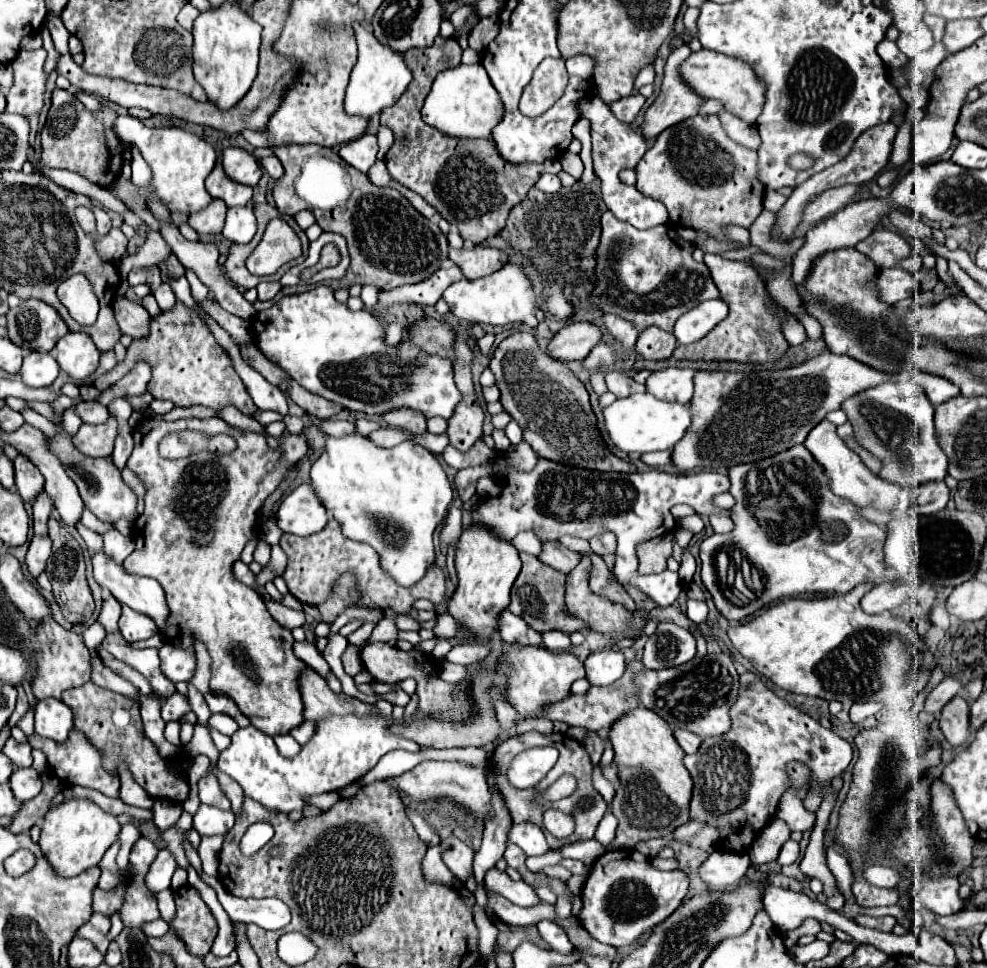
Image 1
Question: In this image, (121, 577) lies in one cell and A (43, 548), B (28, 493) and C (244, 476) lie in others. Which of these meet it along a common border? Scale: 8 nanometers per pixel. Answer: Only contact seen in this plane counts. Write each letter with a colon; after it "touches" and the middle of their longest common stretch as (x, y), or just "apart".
A: apart
B: apart
C: touches (159, 585)

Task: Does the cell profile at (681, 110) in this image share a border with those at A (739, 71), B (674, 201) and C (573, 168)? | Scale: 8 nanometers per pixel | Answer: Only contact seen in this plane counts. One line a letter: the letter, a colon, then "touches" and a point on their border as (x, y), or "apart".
A: touches (685, 82)
B: touches (673, 125)
C: apart

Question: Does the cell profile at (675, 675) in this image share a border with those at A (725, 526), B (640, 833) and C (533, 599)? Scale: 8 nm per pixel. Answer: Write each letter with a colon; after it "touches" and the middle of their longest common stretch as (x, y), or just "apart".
A: apart
B: touches (658, 715)
C: apart

